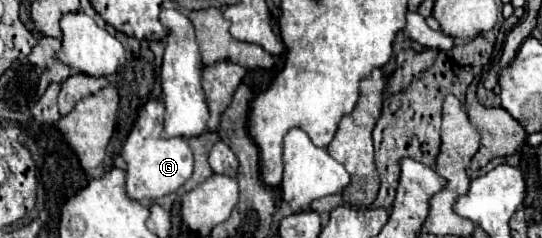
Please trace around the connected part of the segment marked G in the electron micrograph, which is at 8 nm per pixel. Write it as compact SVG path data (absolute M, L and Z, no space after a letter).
M150 100L142 106L138 120L122 148L122 156L128 164L126 168L126 192L132 200L156 200L170 192L176 192L190 176L194 168L192 150L188 148L184 138L162 138L162 122L164 122L164 104L158 100Z

